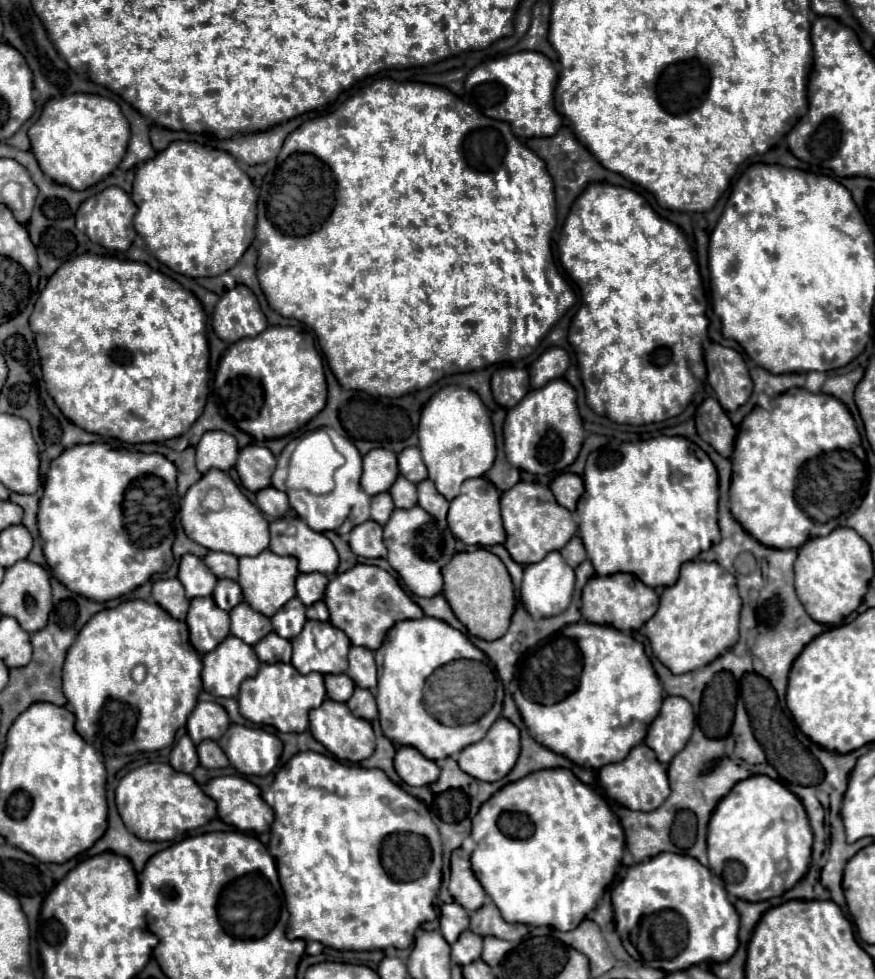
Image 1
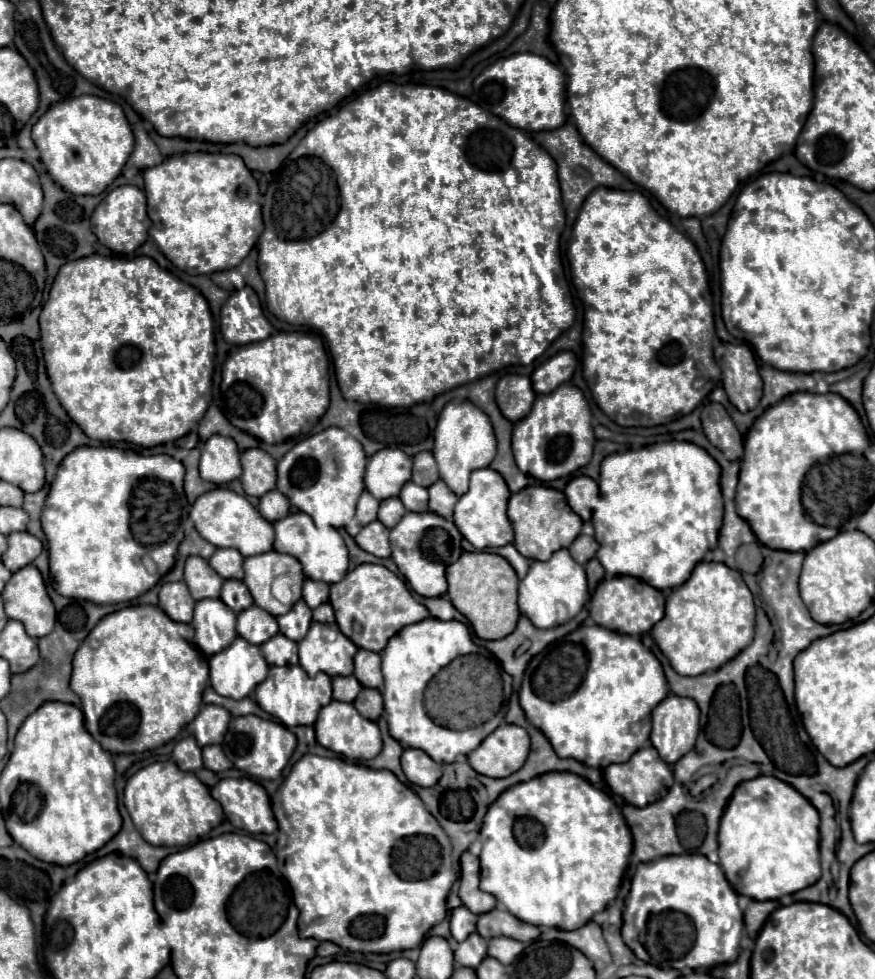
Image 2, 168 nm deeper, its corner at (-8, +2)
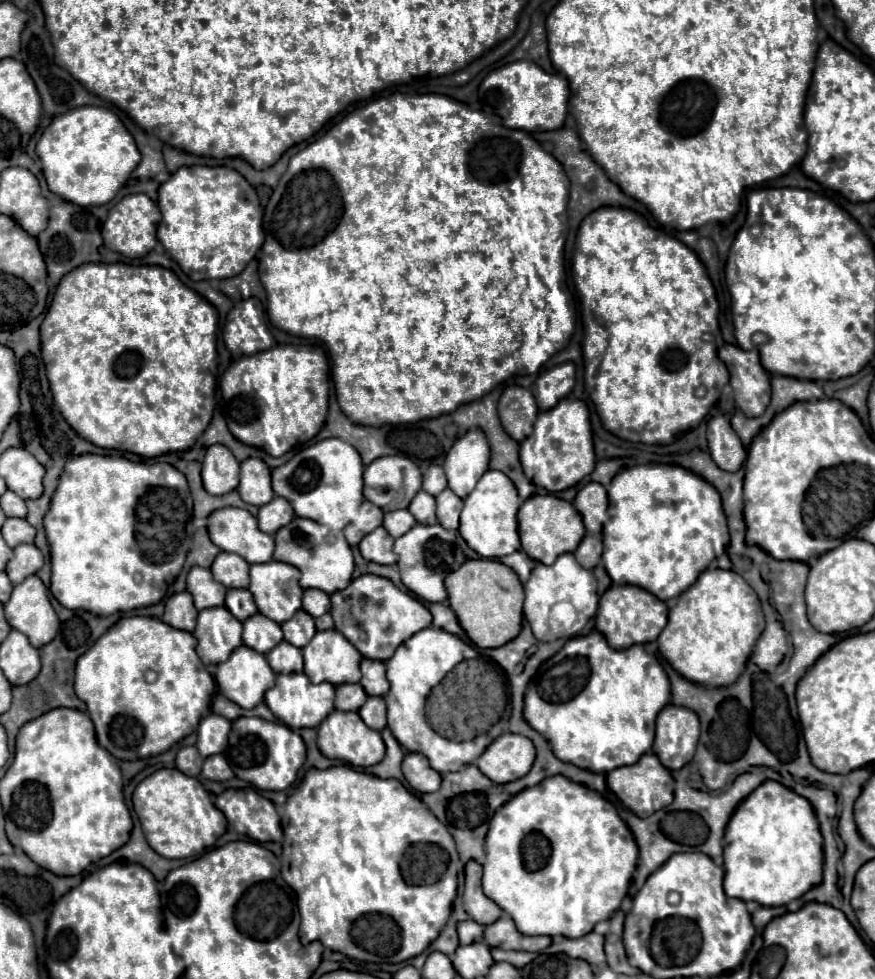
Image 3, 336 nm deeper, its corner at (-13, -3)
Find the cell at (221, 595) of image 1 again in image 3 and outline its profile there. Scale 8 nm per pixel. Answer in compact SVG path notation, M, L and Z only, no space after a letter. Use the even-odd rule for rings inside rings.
M229 589L227 597L225 597L225 607L231 609L231 613L239 621L245 621L247 617L257 613L257 605L253 601L253 595L247 589Z

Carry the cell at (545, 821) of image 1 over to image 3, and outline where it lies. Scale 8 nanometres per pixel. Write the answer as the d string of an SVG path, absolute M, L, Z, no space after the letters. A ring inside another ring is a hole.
M559 775L523 789L499 807L499 813L489 821L485 849L483 891L527 935L587 935L599 921L609 919L619 909L637 867L637 844L615 805L597 791Z

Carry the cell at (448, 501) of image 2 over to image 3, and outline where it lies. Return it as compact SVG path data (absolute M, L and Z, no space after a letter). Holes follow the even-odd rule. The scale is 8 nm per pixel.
M443 489L443 493L439 493L435 499L437 499L439 523L445 529L457 529L459 527L459 513L463 509L463 501L451 489Z

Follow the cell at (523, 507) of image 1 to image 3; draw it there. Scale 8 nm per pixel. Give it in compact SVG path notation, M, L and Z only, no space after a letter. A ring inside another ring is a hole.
M533 495L529 497L519 513L519 537L521 537L521 549L535 561L541 561L545 565L553 565L555 559L563 553L573 553L579 545L579 541L585 535L583 519L579 517L579 511L573 507L573 503L559 499L555 495Z

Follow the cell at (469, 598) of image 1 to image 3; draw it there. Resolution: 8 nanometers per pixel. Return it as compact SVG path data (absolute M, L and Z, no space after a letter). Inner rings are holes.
M469 559L445 577L449 607L477 647L501 647L515 639L523 623L523 585L517 573L495 559Z

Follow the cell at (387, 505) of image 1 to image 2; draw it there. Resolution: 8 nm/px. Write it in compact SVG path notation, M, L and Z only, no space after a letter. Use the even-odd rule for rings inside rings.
M386 498L380 502L378 520L386 524L386 528L394 528L394 524L398 524L398 520L402 520L404 514L406 514L406 508L398 498Z

